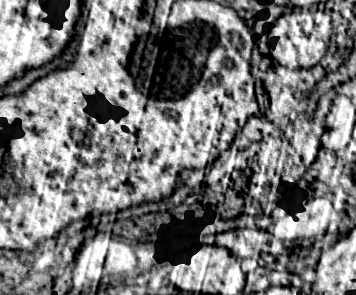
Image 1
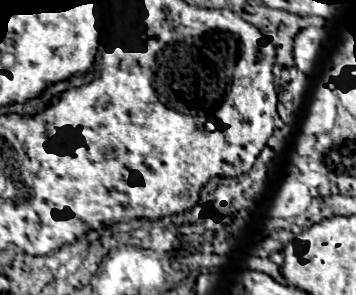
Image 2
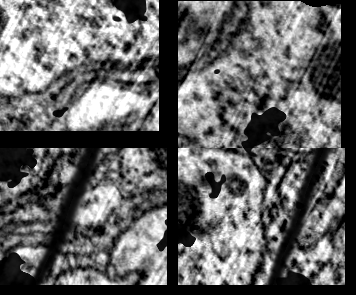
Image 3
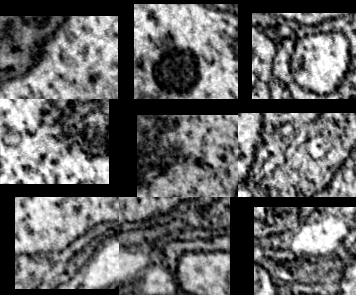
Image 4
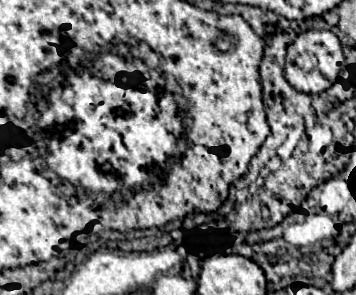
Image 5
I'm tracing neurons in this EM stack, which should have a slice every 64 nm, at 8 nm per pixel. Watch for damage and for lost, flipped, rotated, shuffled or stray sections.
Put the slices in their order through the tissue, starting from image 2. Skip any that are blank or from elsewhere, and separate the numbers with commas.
2, 1, 3, 4, 5

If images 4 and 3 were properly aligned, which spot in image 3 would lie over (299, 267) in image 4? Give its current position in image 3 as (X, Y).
(73, 240)

